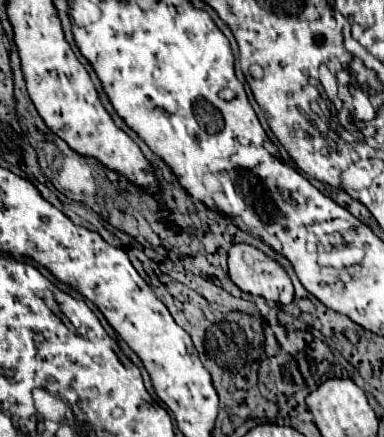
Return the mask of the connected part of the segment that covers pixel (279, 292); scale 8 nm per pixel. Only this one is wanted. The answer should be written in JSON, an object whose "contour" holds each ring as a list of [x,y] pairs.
{"contour":[[[235,243],[227,253],[227,265],[229,265],[229,277],[231,281],[243,291],[253,297],[263,297],[265,301],[275,301],[281,305],[289,305],[293,301],[293,283],[289,273],[283,269],[281,263],[261,253],[257,247],[247,243]]]}

